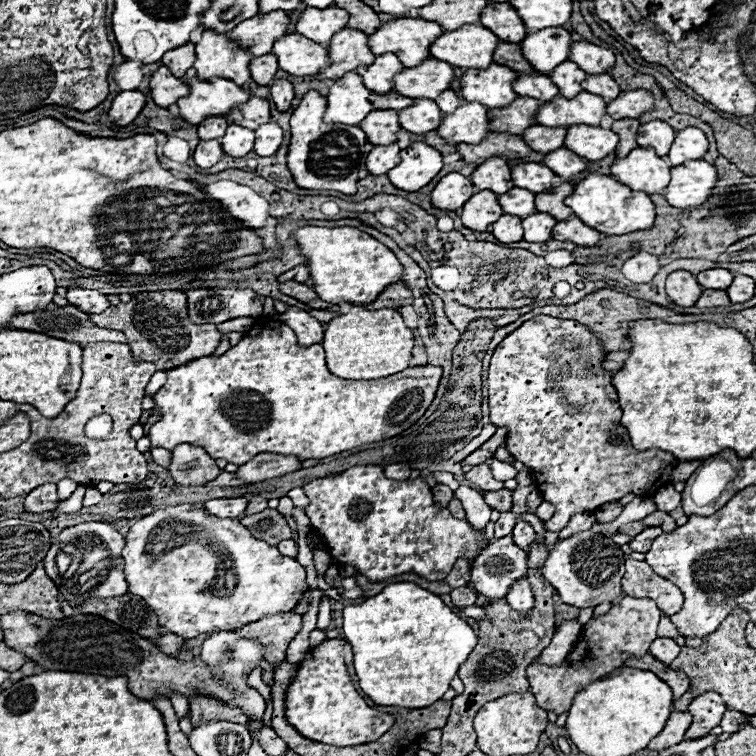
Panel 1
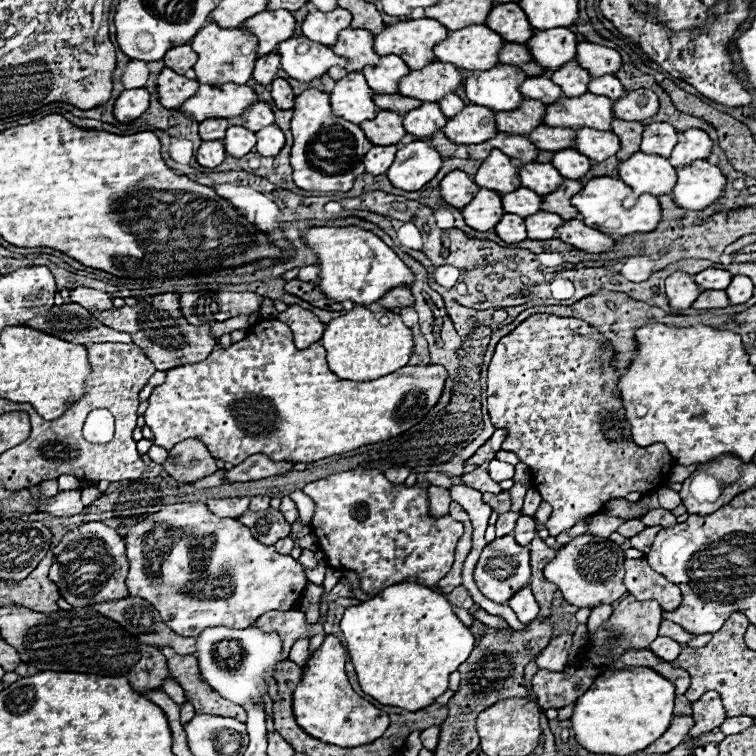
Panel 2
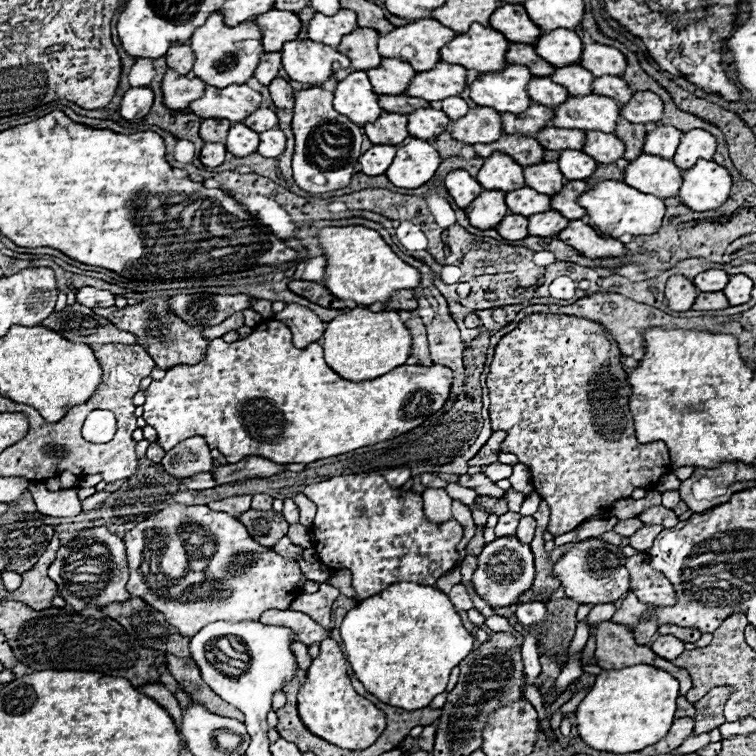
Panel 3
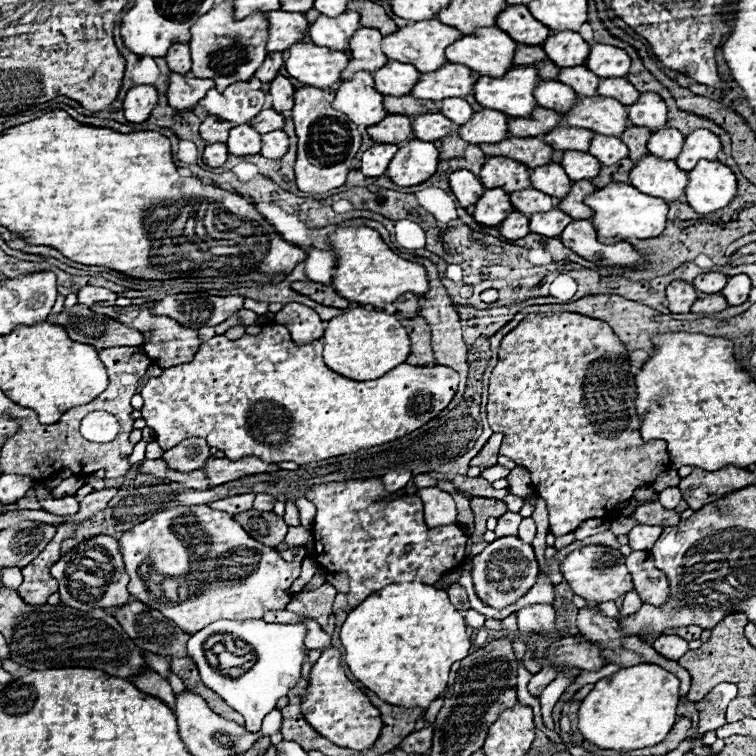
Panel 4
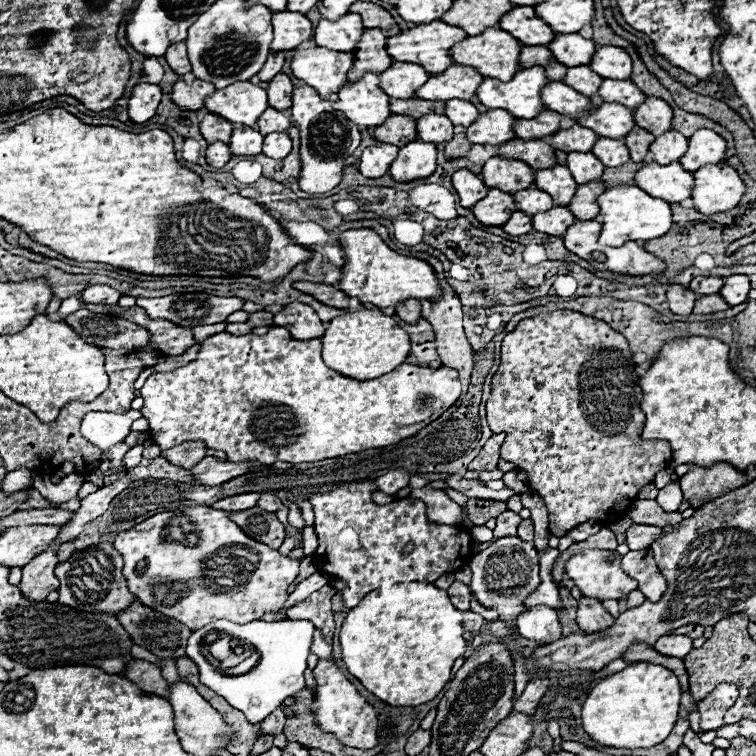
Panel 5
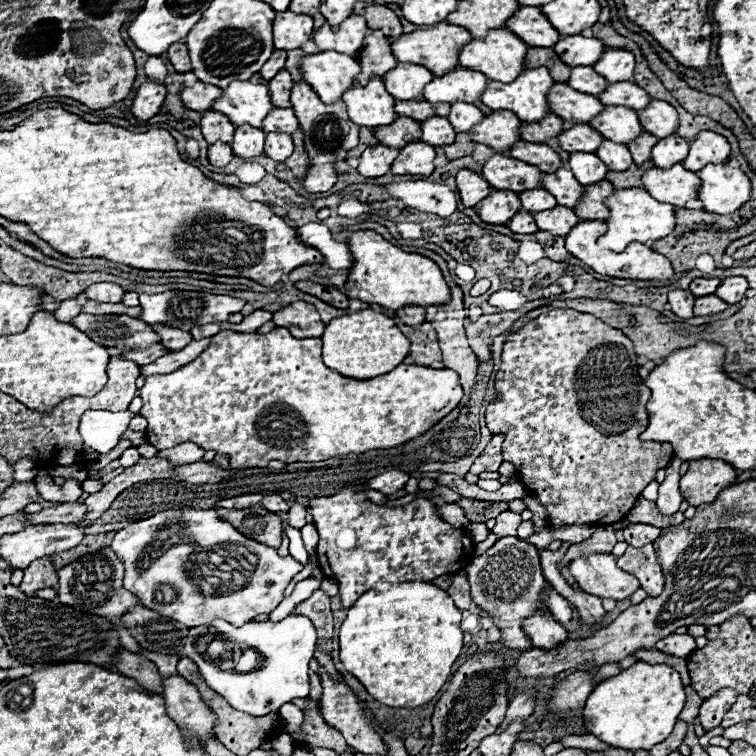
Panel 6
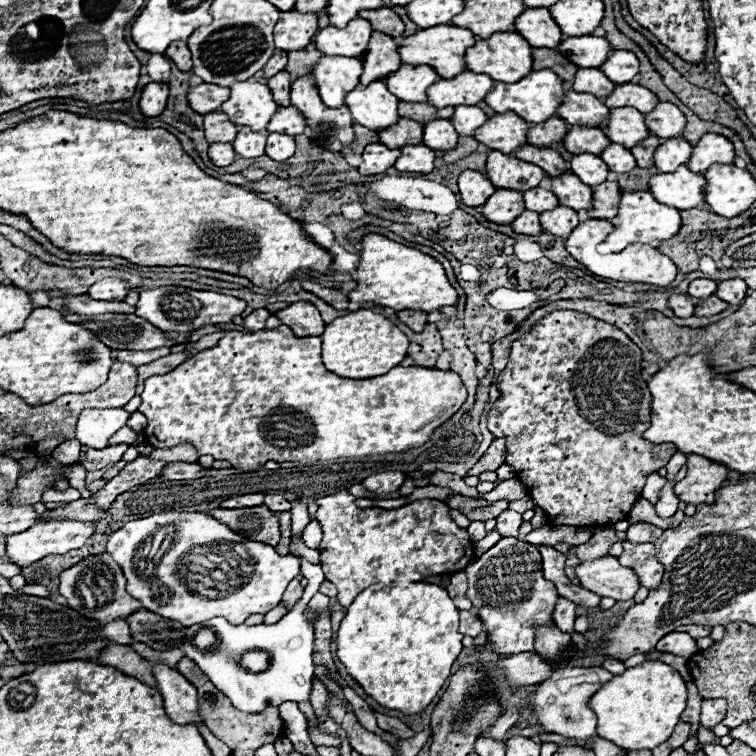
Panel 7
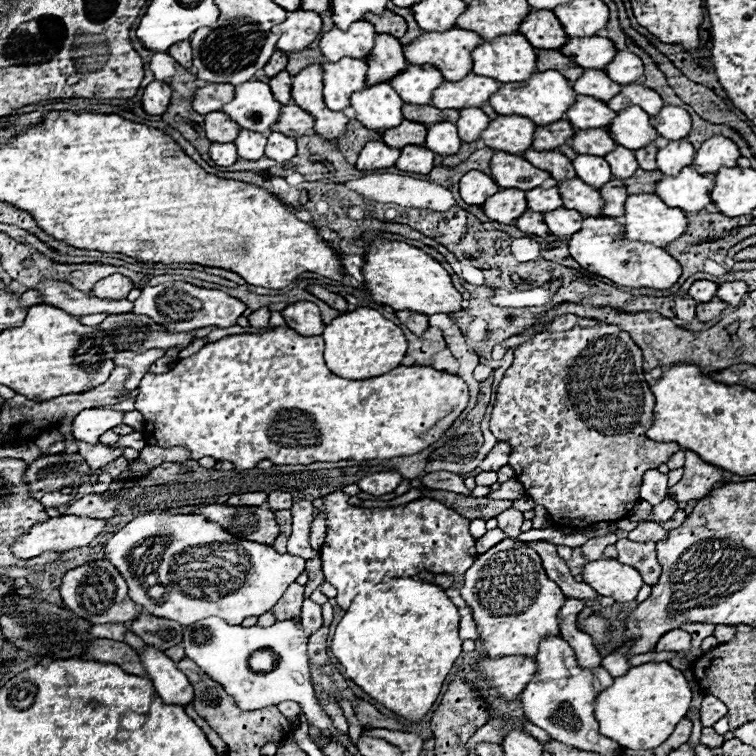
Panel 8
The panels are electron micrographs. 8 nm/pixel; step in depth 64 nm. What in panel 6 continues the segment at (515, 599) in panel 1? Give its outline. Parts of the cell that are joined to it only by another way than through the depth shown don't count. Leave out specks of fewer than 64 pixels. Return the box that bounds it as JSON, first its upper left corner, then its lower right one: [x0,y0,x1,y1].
[522,608,568,650]

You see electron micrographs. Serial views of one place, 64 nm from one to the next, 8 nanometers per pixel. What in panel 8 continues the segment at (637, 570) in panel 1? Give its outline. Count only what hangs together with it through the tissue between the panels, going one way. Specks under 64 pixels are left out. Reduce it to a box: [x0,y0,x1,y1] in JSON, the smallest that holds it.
[616,538,662,586]

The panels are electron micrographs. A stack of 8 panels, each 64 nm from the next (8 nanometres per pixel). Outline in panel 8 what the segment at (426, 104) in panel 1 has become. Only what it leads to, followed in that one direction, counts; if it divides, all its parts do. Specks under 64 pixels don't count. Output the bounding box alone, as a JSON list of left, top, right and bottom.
[424,122,460,154]

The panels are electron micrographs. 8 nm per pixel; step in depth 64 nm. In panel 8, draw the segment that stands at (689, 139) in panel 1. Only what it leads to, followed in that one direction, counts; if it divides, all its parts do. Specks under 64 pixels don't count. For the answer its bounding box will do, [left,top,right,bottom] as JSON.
[692,136,740,174]

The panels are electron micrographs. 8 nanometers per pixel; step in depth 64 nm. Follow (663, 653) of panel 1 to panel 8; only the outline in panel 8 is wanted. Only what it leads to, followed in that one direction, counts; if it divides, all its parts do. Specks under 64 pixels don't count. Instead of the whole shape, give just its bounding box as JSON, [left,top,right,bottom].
[656,628,692,654]

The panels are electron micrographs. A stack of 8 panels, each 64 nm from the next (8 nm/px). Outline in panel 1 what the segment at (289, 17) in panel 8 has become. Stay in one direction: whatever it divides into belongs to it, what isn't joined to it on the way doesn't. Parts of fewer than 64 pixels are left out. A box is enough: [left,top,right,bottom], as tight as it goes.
[228,10,288,56]

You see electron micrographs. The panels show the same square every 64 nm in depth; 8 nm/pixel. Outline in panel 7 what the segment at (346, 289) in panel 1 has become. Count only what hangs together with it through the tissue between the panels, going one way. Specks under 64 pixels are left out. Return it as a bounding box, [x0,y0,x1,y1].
[348,234,458,312]

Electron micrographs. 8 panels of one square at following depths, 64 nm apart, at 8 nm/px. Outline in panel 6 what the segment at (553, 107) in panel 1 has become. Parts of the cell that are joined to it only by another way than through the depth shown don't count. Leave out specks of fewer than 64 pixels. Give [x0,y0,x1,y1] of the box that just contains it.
[588,106,642,144]

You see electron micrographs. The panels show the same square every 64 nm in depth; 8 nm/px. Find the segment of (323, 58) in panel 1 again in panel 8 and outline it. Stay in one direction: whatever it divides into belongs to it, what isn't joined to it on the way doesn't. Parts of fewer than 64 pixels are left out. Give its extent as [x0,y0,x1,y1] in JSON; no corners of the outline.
[322,58,366,110]

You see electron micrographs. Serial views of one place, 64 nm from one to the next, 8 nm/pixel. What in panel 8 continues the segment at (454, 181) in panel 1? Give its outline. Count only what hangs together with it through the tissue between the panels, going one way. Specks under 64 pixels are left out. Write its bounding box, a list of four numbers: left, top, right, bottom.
[460,170,500,206]

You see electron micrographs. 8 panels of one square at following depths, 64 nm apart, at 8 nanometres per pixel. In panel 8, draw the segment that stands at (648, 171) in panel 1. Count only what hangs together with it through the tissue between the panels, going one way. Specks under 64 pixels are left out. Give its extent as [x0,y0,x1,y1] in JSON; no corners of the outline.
[656,166,712,212]

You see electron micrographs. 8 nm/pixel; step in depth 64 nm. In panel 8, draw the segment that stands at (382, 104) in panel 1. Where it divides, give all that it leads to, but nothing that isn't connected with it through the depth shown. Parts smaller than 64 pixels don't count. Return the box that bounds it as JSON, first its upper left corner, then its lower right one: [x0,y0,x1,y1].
[402,104,458,124]

